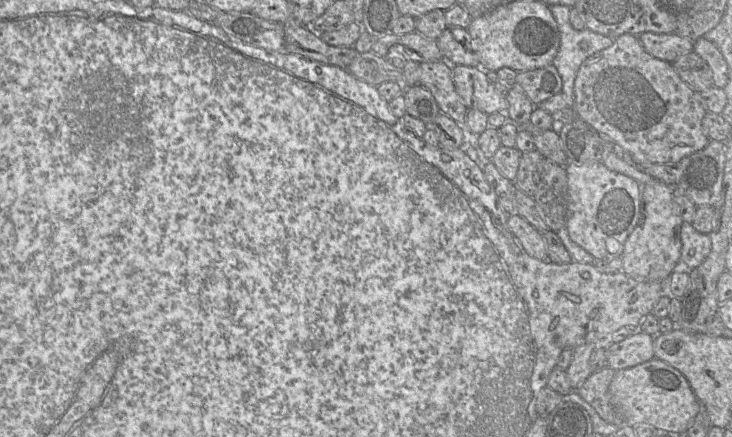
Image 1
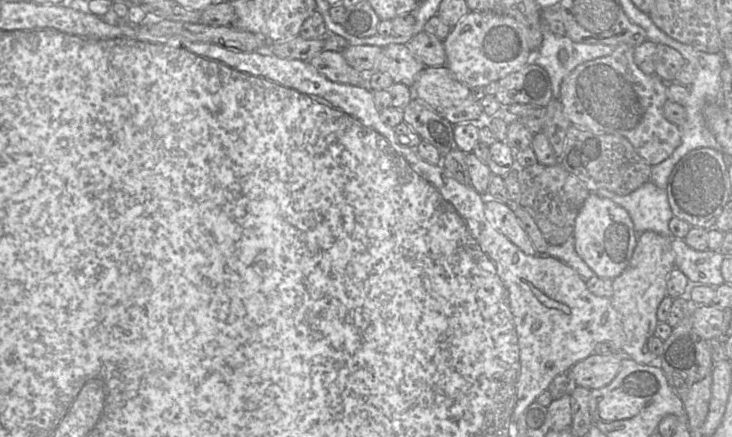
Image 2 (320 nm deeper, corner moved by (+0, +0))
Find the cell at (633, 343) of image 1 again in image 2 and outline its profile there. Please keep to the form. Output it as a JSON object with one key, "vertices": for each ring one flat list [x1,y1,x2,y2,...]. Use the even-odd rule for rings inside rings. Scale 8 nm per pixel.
{"vertices":[[614,352,606,355,591,354,570,368,577,386,590,390,608,385,617,375,624,355]]}

